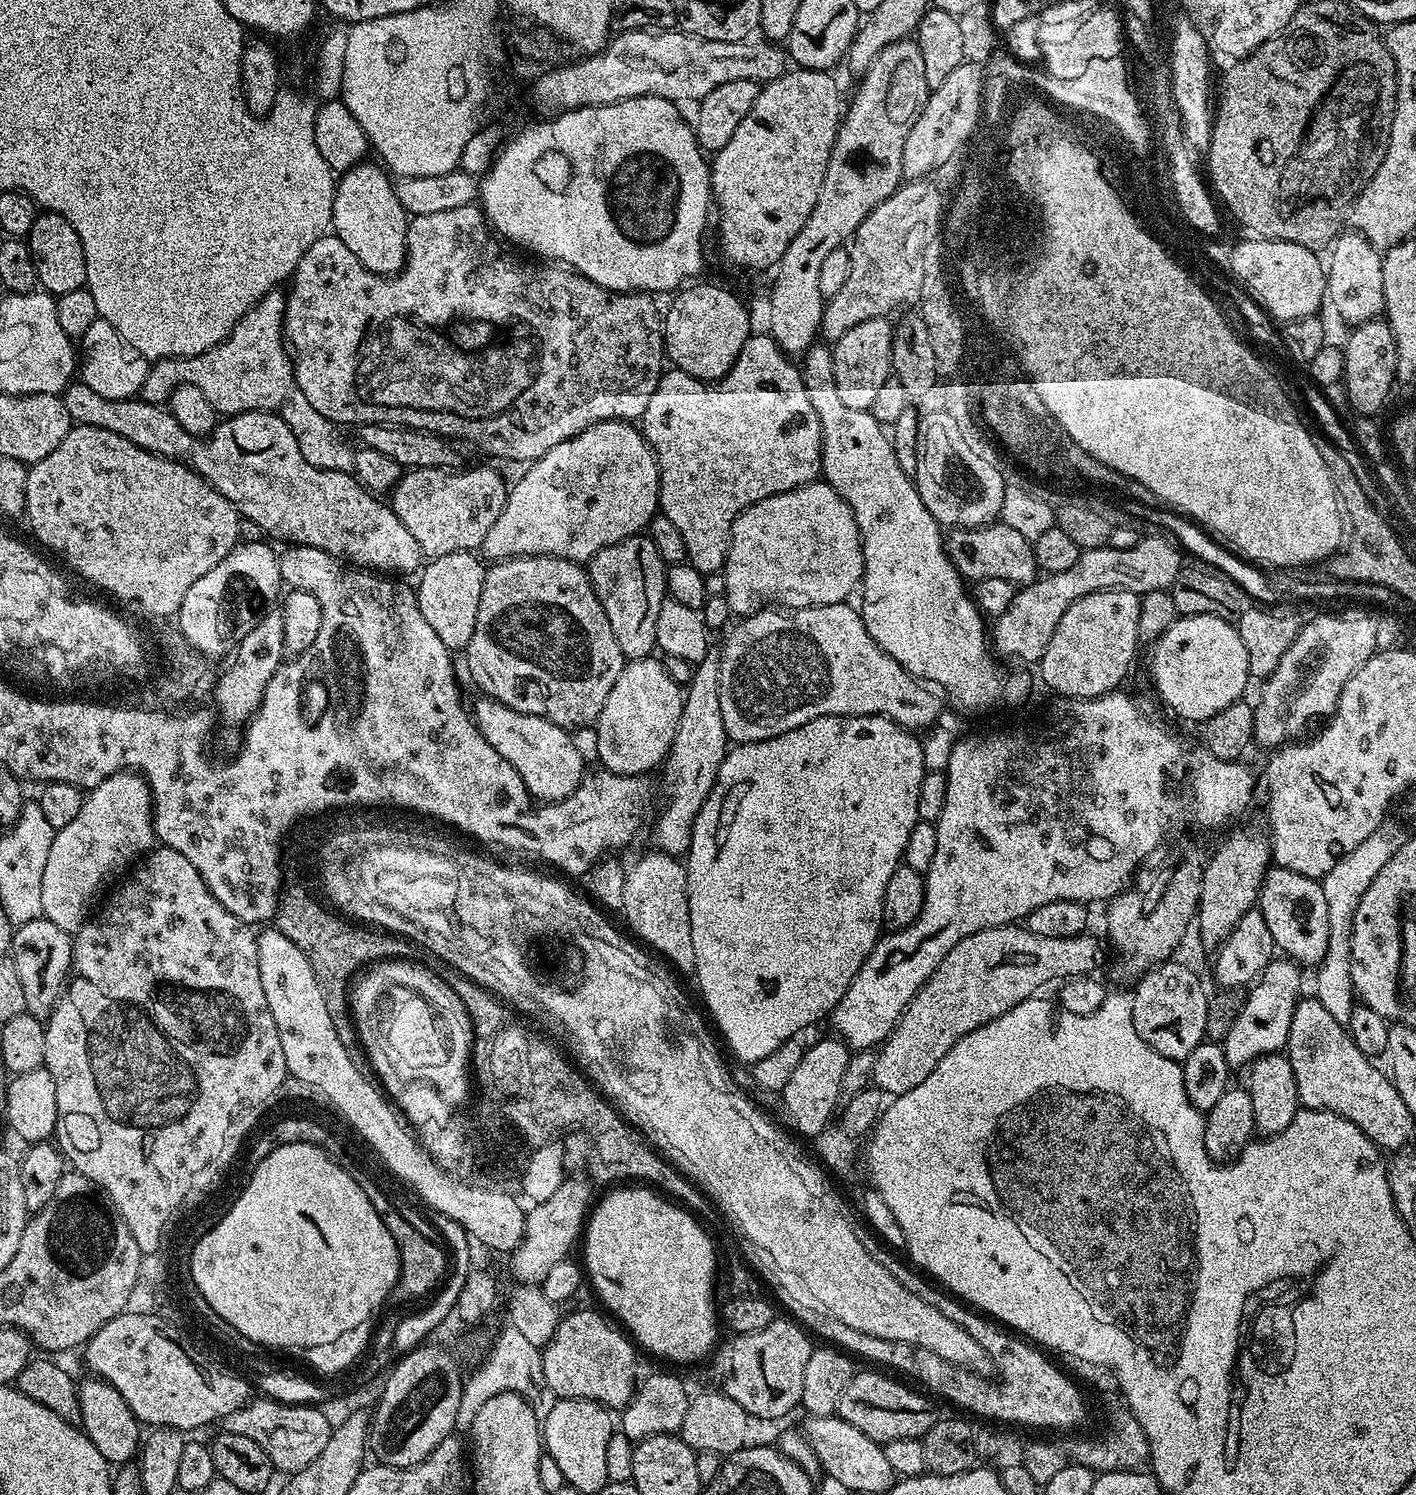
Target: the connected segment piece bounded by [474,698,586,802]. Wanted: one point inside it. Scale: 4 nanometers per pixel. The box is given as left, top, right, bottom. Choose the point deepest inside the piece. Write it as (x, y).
(550, 764)

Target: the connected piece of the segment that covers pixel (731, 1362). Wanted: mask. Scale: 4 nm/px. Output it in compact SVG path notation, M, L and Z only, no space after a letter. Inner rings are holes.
M777 1318L766 1330L742 1332L733 1335L729 1344L721 1343L711 1357L719 1391L734 1398L755 1419L780 1420L799 1409L806 1364L814 1347L813 1337L805 1332L794 1321Z

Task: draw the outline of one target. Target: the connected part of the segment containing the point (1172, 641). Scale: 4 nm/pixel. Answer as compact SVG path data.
M1180 616L1161 634L1159 640L1155 641L1154 648L1156 648L1156 653L1152 656L1152 680L1156 683L1156 692L1164 699L1165 706L1173 708L1182 719L1197 720L1197 722L1209 720L1211 716L1218 714L1218 710L1226 710L1226 706L1230 706L1235 700L1241 699L1245 695L1244 687L1247 686L1248 680L1250 681L1250 673L1246 658L1246 646L1242 646L1240 630L1235 623L1213 616Z

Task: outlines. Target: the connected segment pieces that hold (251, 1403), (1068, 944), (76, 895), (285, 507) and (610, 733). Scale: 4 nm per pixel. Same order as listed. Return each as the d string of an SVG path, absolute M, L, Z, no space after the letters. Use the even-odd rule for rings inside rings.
M249 1399L247 1404L234 1410L234 1414L225 1417L222 1421L223 1431L242 1434L258 1442L262 1450L266 1450L277 1473L291 1474L306 1470L306 1466L310 1466L310 1462L314 1462L318 1454L322 1454L326 1442L332 1437L333 1421L328 1421L327 1414L319 1412L319 1407L309 1406L307 1403L292 1404L281 1403L276 1399L259 1399Z
M1005 926L987 928L962 938L958 946L954 946L954 950L950 950L950 954L942 958L938 970L934 970L932 977L920 987L918 994L914 994L907 1012L901 1016L887 1040L879 1045L880 1057L873 1064L872 1072L870 1068L871 1083L893 1097L914 1090L918 1082L926 1082L926 1078L930 1078L934 1066L938 1066L938 1062L942 1062L945 1054L966 1034L1006 1014L1022 1001L1033 999L1039 993L1036 991L1046 987L1051 980L1060 982L1065 978L1095 973L1096 964L1103 960L1104 952L1092 934L1074 938L1042 938L1042 934L1034 934L1027 926Z
M131 770L115 772L85 795L78 818L57 831L50 858L46 858L46 870L42 870L43 919L75 933L89 915L88 907L100 887L131 860L139 861L153 844L152 791L147 780Z
M73 382L64 389L62 399L66 406L66 414L70 414L73 425L85 424L86 426L98 426L102 430L110 430L114 434L122 434L122 438L126 438L126 442L134 442L134 446L138 446L142 450L152 452L156 456L165 456L168 460L179 460L189 466L199 474L206 482L210 482L212 488L218 490L218 494L222 494L235 506L237 512L241 513L243 519L250 522L258 522L260 529L269 537L277 536L280 540L288 540L289 545L305 544L306 546L314 546L318 550L326 550L332 556L335 556L349 565L355 566L361 570L379 570L384 574L396 574L392 572L413 572L419 573L422 568L422 553L418 542L414 542L414 534L410 534L410 530L406 530L406 526L402 526L402 522L398 518L398 514L392 512L391 507L387 503L384 504L383 499L377 498L373 493L369 492L359 480L356 479L352 472L336 472L334 469L315 468L303 457L299 450L298 442L295 440L294 434L283 420L280 414L276 412L243 412L237 416L230 416L221 419L216 425L216 429L210 435L197 438L191 436L186 430L182 430L182 426L178 426L178 422L173 418L167 407L159 404L151 404L143 398L133 398L129 400L111 400L110 398L102 398L96 394L90 386L81 383Z
M657 658L628 660L622 674L618 674L618 682L614 682L614 690L606 698L606 706L602 706L600 717L596 719L596 752L600 755L599 763L616 774L623 776L643 776L651 773L651 768L659 769L668 759L668 751L672 749L674 736L678 734L678 726L684 710L685 689L674 680L665 668L665 661Z

